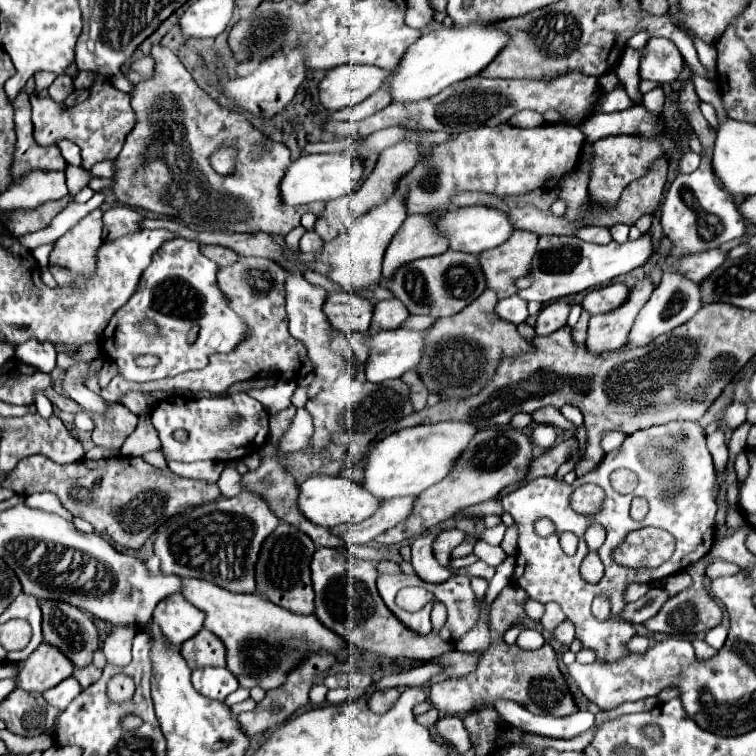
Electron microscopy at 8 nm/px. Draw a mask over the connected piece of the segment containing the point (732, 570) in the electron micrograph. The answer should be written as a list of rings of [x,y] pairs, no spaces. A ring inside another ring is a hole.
[[[716,560],[714,564],[710,564],[708,566],[708,570],[706,570],[706,576],[712,580],[712,578],[724,578],[724,576],[732,576],[732,574],[736,574],[740,570],[740,566],[736,566],[736,564],[728,564],[728,562],[720,562],[720,560]]]

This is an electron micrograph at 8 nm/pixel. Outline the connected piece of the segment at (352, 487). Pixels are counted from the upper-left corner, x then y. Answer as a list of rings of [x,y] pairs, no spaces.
[[[326,474],[308,476],[300,484],[300,498],[298,498],[300,512],[314,524],[326,526],[326,528],[334,528],[346,522],[352,522],[352,524],[362,522],[380,508],[380,502],[382,500],[376,498],[374,494],[368,494],[368,490],[364,490],[362,484],[356,484],[344,476],[326,476]]]

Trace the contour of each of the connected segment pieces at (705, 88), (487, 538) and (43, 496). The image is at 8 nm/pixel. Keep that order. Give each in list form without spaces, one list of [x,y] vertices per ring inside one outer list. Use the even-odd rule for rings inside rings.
[[[692,74],[692,82],[694,82],[694,88],[696,88],[696,94],[702,102],[708,102],[716,108],[716,114],[718,114],[718,120],[722,120],[722,116],[726,118],[726,112],[722,108],[722,100],[720,96],[716,96],[716,90],[712,86],[712,82],[708,78],[700,78],[698,74]]]
[[[500,522],[500,524],[494,526],[494,528],[486,528],[480,538],[482,538],[484,542],[488,542],[488,544],[500,546],[500,542],[502,542],[502,538],[504,538],[504,532],[506,532],[506,524]]]
[[[40,492],[40,494],[30,494],[26,498],[26,506],[30,508],[40,508],[40,510],[46,510],[46,512],[52,512],[52,514],[58,514],[62,518],[72,518],[72,514],[60,504],[60,500],[56,498],[56,494],[52,492]]]

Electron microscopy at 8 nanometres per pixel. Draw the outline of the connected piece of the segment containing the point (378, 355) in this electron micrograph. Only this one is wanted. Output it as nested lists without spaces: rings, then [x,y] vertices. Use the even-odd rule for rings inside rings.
[[[408,328],[384,330],[376,336],[368,336],[370,358],[366,364],[366,380],[384,382],[402,378],[408,370],[414,370],[424,354],[424,338],[426,332]]]

